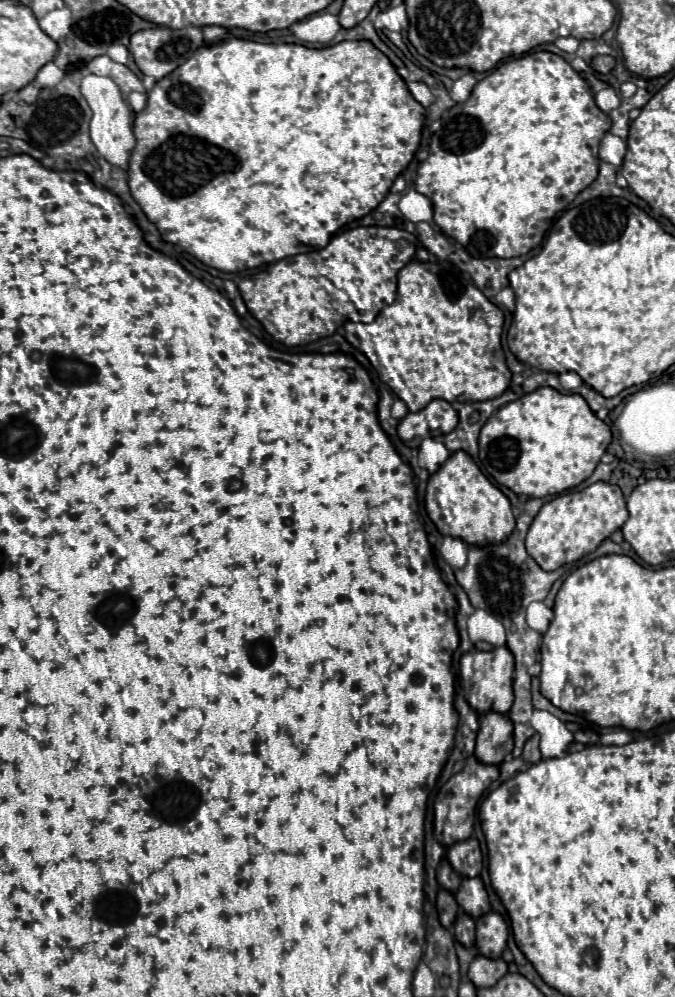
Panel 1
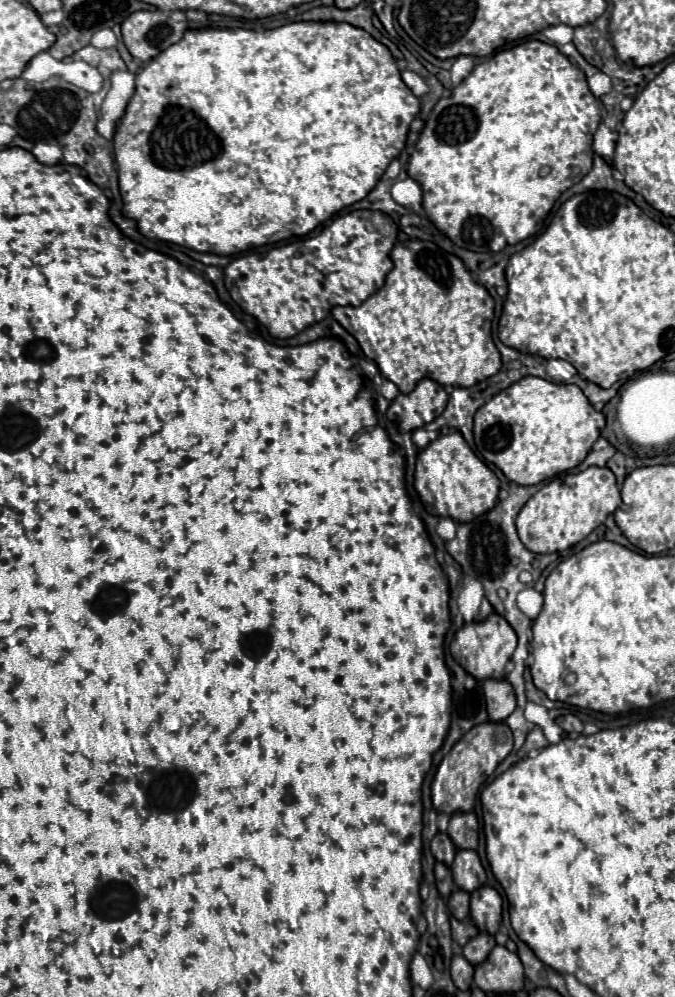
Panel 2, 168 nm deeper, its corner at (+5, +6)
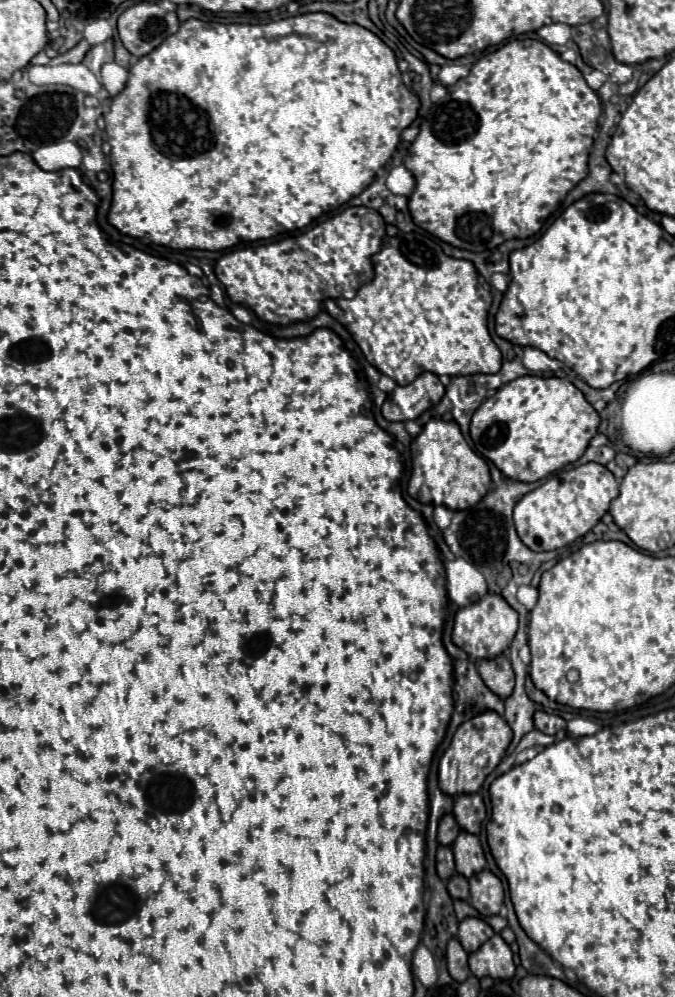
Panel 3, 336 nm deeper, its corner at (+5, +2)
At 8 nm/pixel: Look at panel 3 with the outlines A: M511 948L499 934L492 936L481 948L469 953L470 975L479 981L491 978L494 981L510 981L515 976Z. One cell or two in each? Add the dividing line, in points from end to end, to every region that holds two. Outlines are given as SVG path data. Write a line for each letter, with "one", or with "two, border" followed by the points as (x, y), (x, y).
A: one

